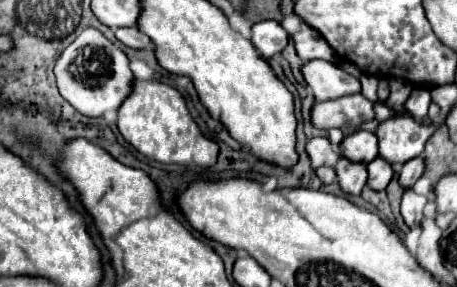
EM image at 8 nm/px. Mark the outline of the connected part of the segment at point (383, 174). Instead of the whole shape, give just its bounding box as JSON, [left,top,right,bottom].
[367,158,395,190]

